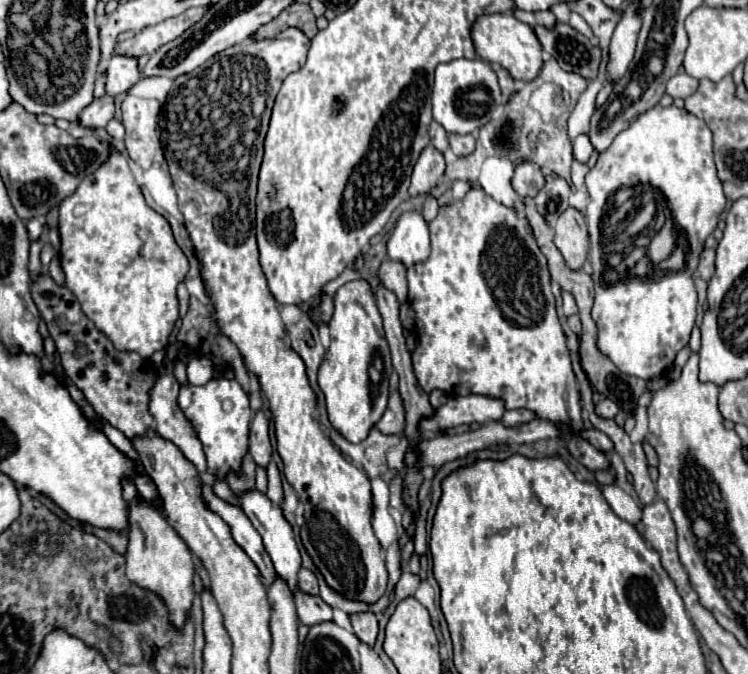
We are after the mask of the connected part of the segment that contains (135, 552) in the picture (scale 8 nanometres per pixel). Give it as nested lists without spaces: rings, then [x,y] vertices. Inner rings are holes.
[[[123,481],[123,495],[131,503],[129,513],[129,547],[127,547],[127,579],[135,585],[153,591],[159,595],[169,609],[169,623],[175,629],[183,629],[185,619],[193,605],[193,555],[185,541],[173,533],[173,527],[167,523],[163,513],[151,505],[145,505],[137,499],[137,491],[131,481]]]

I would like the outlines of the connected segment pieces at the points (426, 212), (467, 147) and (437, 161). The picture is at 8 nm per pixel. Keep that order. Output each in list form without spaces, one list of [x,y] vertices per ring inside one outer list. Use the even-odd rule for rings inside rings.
[[[427,195],[425,203],[423,203],[423,209],[421,209],[421,213],[423,213],[423,217],[425,217],[425,221],[427,221],[427,223],[429,223],[429,221],[433,221],[433,217],[437,215],[437,209],[439,209],[437,199],[435,199],[433,195]]]
[[[451,133],[449,135],[449,145],[451,145],[455,155],[463,157],[463,155],[473,153],[473,149],[475,149],[475,137],[473,135],[455,135],[455,133]]]
[[[427,145],[415,167],[413,167],[413,175],[411,175],[411,187],[409,187],[409,193],[411,195],[419,195],[419,193],[429,193],[437,181],[441,179],[441,175],[445,173],[445,161],[443,161],[443,155],[433,147],[433,145]]]

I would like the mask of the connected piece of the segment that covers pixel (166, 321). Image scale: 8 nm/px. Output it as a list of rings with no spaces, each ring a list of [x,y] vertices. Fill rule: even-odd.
[[[91,129],[91,133],[99,141],[107,143],[111,151],[107,161],[101,163],[95,173],[85,177],[79,189],[59,205],[59,259],[65,273],[65,285],[81,303],[83,313],[113,341],[113,345],[117,345],[117,349],[135,351],[149,359],[155,351],[165,349],[173,325],[179,317],[177,285],[185,279],[189,261],[175,243],[167,219],[145,203],[129,167],[127,155],[115,147],[113,137],[105,129]]]

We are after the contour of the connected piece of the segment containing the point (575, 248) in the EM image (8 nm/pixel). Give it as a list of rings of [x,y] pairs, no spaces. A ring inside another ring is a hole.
[[[565,209],[555,225],[555,245],[571,269],[581,269],[589,251],[589,235],[581,211]]]

